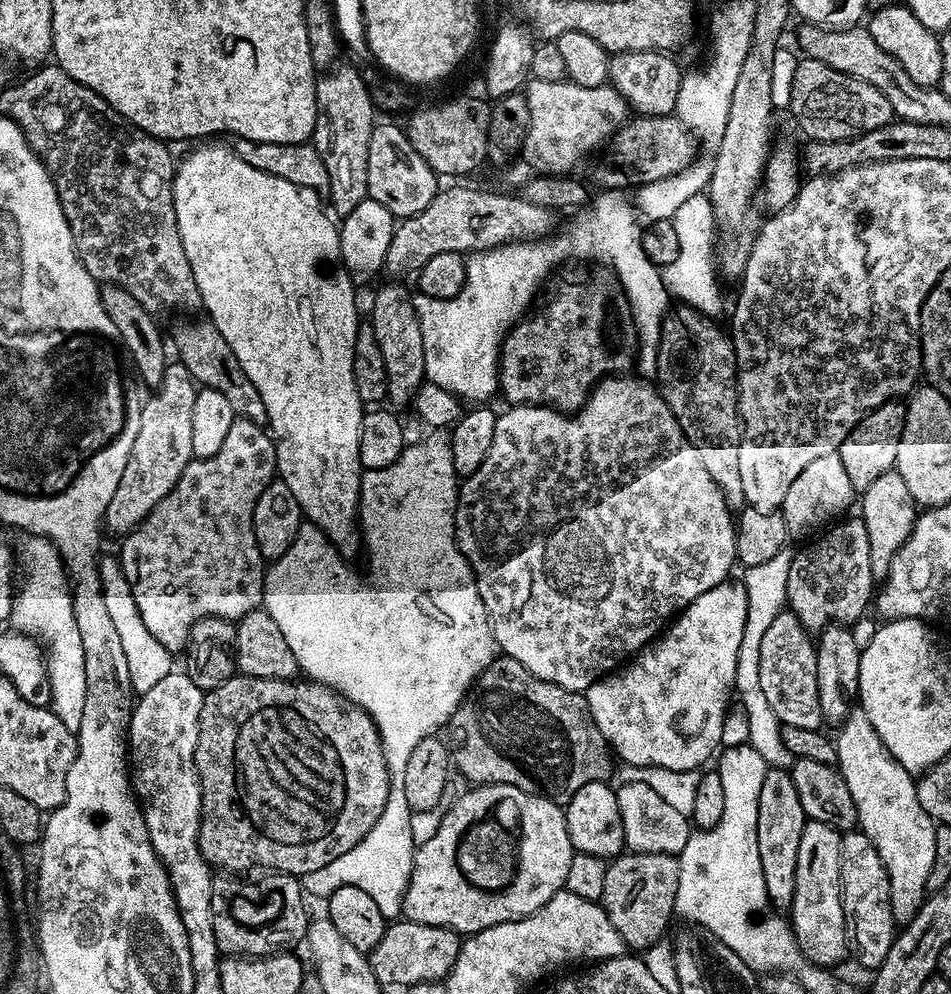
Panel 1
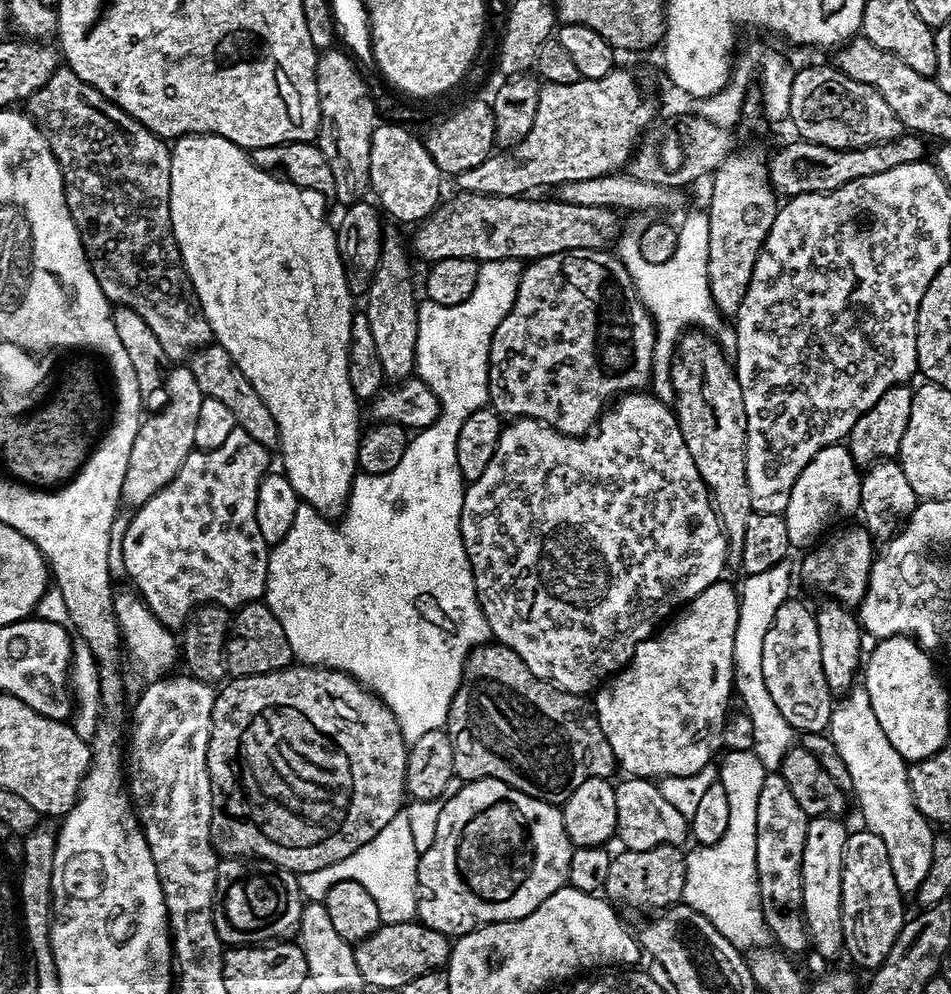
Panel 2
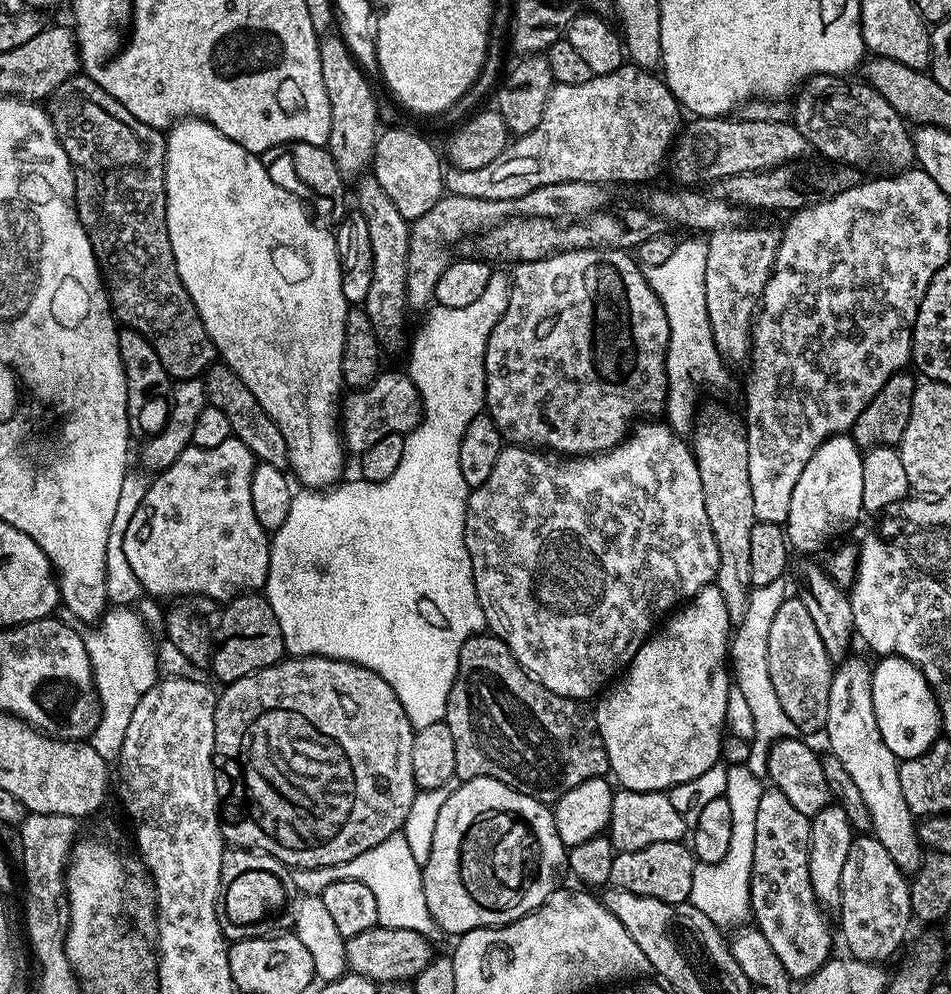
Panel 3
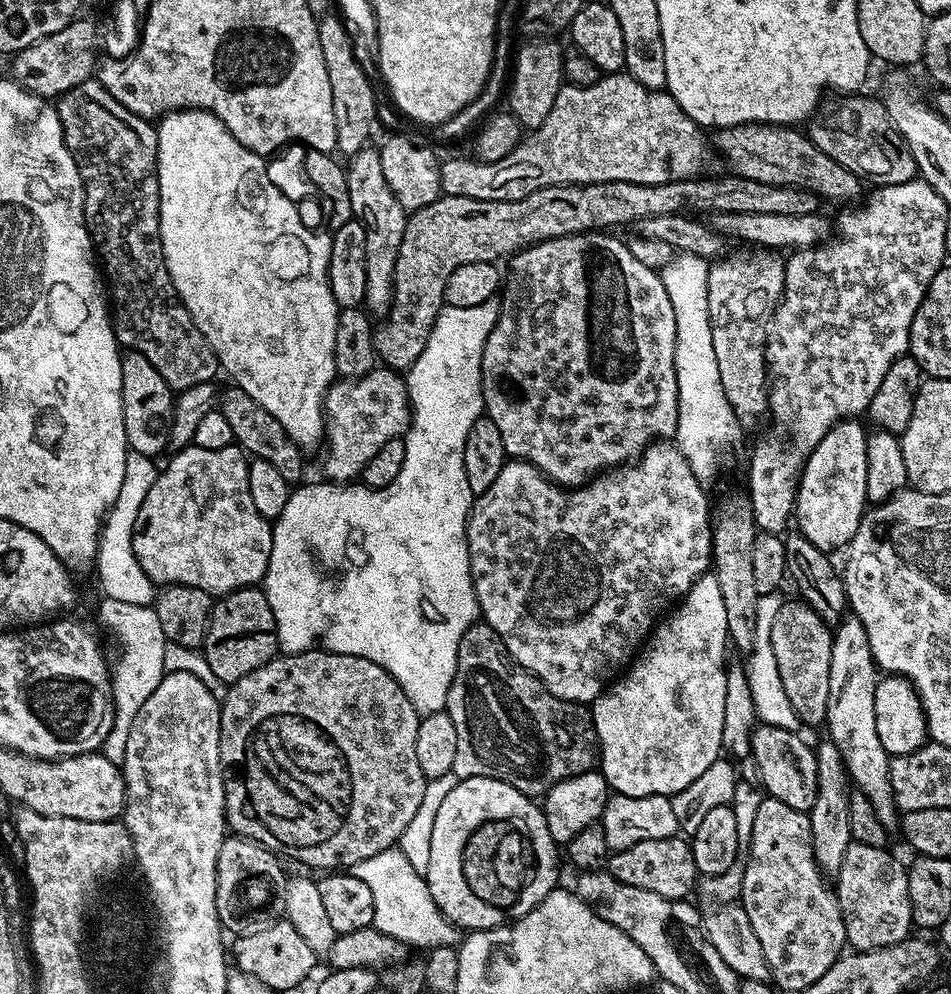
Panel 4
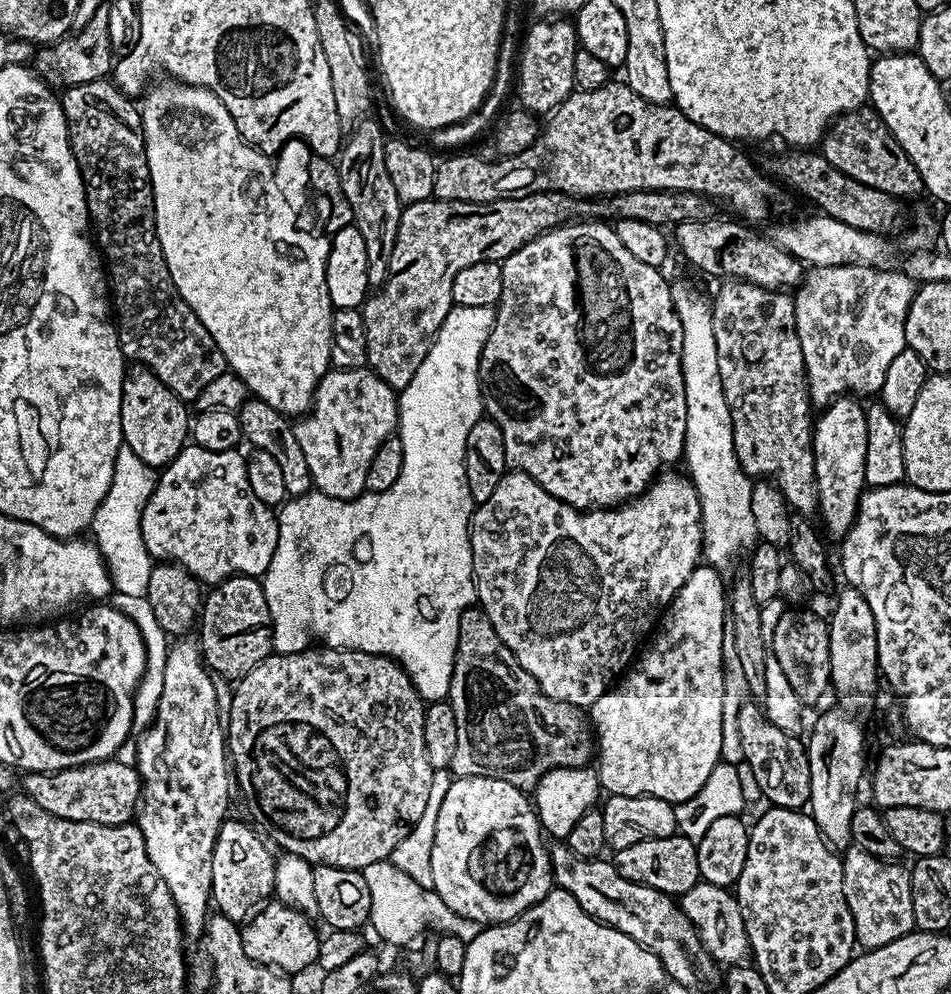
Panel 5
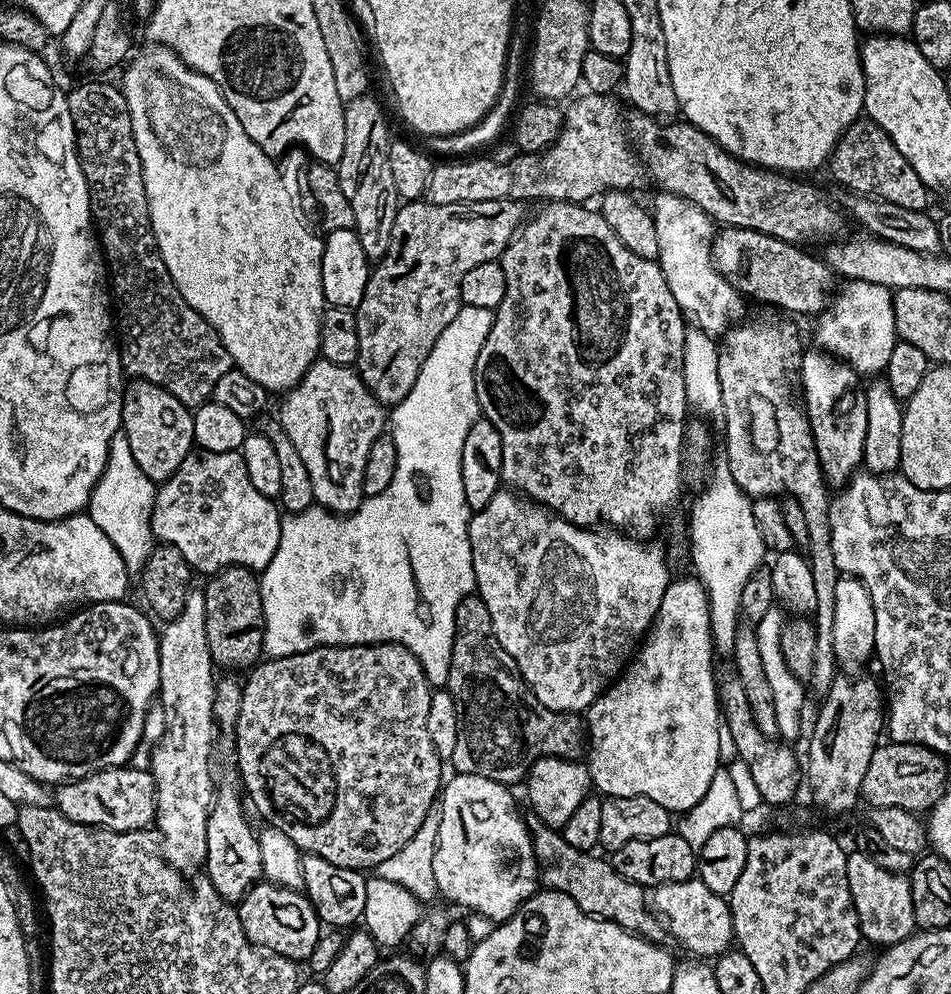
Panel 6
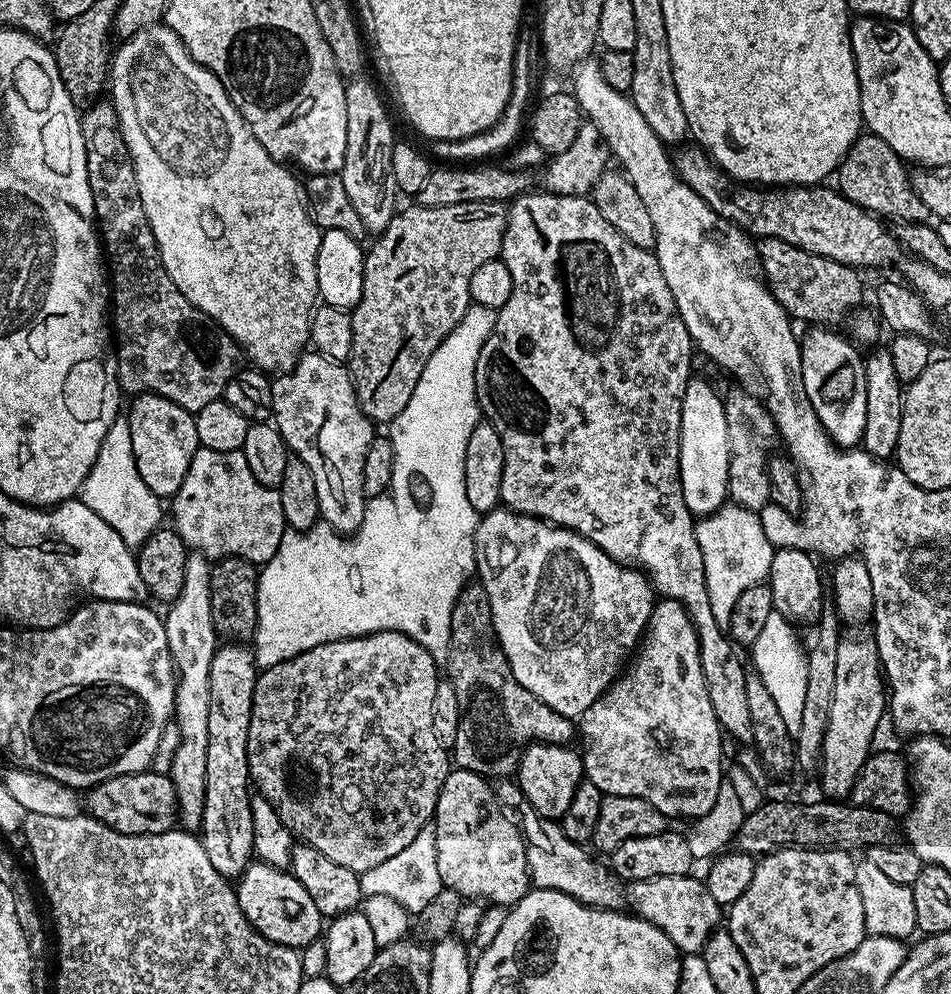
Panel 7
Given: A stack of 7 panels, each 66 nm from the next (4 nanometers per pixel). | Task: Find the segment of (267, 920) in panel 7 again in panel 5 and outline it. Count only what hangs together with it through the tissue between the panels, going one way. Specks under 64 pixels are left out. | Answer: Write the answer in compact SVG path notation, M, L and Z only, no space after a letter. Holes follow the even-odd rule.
M265 903L259 910L253 912L247 923L240 928L242 950L246 952L246 958L259 964L266 964L269 968L275 968L285 974L313 967L318 958L321 937L316 936L312 923L313 921L303 912L291 908L289 904Z

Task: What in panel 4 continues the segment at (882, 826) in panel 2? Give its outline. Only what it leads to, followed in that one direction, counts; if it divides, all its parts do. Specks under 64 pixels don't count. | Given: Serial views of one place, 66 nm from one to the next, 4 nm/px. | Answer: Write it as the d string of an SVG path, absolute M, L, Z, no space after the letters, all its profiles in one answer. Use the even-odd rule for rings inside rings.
M848 614L835 625L832 638L832 657L830 658L830 690L826 729L832 734L831 743L838 746L844 758L844 765L848 769L851 783L859 791L874 802L874 810L878 810L878 818L882 818L882 826L892 830L898 824L898 809L892 797L890 786L890 766L888 751L882 746L882 738L878 738L878 722L874 714L874 694L878 683L878 665L870 650L870 638L866 634L866 626L854 614Z

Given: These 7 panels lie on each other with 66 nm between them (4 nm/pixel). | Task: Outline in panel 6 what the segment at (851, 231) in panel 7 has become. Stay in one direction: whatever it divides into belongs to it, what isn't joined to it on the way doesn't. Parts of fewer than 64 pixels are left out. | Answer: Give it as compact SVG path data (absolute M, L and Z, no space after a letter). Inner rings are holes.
M632 114L628 120L628 128L640 147L640 156L644 159L649 174L656 179L657 189L672 192L676 196L685 196L687 200L698 205L707 216L712 217L717 225L758 230L762 234L770 234L791 244L804 246L807 245L807 240L820 240L823 236L836 238L841 235L839 232L843 230L845 220L841 209L833 201L832 205L814 185L807 184L804 181L807 179L746 164L737 156L730 155L725 148L720 148L718 142L714 142L714 138L710 138L693 124L672 123L676 122L657 123L653 117L643 114Z

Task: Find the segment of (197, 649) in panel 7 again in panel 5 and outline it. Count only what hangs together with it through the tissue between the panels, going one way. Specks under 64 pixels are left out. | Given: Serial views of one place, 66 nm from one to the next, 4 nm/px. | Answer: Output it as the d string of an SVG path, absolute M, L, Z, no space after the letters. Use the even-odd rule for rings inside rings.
M169 651L156 717L143 731L136 744L137 756L134 767L140 773L141 790L140 806L134 817L134 823L140 828L146 854L154 870L158 870L162 882L166 882L174 906L180 915L183 931L188 934L203 933L206 927L212 904L210 866L214 842L218 830L229 815L230 760L226 755L226 728L222 723L222 704L220 708L215 682L217 683L213 673L208 671L199 651Z

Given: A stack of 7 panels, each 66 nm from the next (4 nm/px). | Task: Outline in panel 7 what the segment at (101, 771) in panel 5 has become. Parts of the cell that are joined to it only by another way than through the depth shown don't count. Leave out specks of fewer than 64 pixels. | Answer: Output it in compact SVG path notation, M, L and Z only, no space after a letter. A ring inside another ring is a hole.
M145 770L134 774L122 774L101 784L95 784L86 792L86 812L98 822L122 834L171 832L178 820L176 791L172 785L172 777L157 770Z

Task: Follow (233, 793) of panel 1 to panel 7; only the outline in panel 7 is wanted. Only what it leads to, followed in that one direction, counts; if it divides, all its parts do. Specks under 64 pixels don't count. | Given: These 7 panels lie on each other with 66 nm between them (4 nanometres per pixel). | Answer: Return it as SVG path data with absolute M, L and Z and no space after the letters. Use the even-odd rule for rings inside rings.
M377 630L369 636L337 638L334 642L315 645L313 649L297 652L294 658L280 660L278 666L264 668L257 675L248 734L248 775L255 791L271 802L297 841L314 846L314 850L322 850L322 854L338 862L338 866L346 866L346 870L361 874L401 853L435 817L436 803L450 771L449 753L434 734L434 718L430 714L434 706L434 690L438 690L442 678L436 668L438 662L421 644L414 642L414 638L401 632Z

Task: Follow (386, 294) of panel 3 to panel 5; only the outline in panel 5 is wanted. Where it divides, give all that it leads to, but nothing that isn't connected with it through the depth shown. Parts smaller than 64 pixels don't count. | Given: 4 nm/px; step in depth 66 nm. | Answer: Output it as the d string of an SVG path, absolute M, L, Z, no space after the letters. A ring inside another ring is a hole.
M365 118L351 129L352 136L343 141L338 156L342 190L350 202L352 220L366 241L366 266L368 283L372 286L383 284L390 270L390 257L394 255L394 242L398 242L398 222L402 205L390 173L386 171L386 135L380 124L373 118Z

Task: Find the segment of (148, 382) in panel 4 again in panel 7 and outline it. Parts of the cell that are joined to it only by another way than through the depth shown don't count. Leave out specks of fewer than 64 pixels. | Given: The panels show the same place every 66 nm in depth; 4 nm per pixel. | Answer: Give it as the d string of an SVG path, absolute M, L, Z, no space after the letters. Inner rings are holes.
M141 392L133 395L131 400L132 405L126 408L126 419L138 474L142 474L142 482L146 482L155 496L171 498L178 486L182 486L182 478L186 478L186 470L190 470L190 462L200 447L196 417L156 392Z

